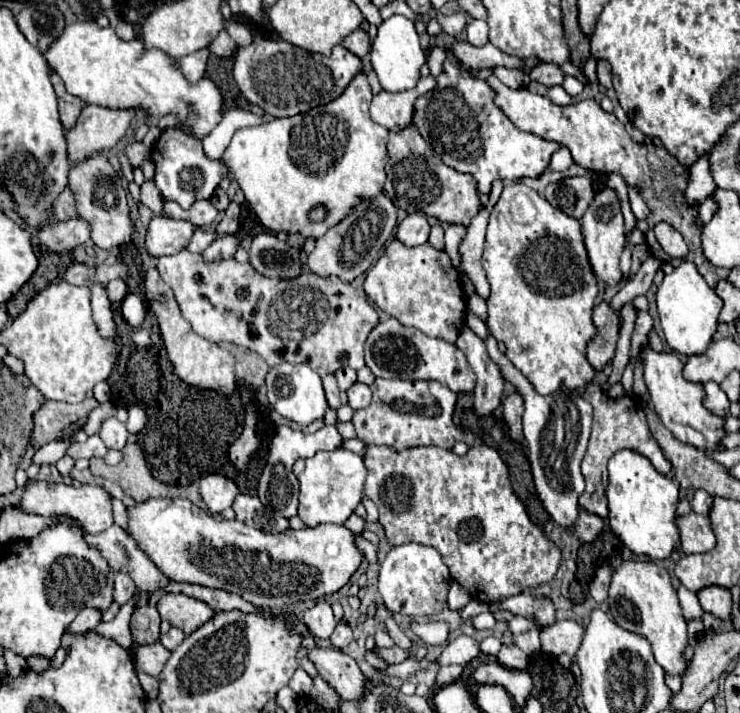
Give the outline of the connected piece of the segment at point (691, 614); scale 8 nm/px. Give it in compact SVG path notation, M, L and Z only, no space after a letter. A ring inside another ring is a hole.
M682 585L677 590L677 594L684 618L687 621L702 619L704 611L699 604L696 594L693 594Z

